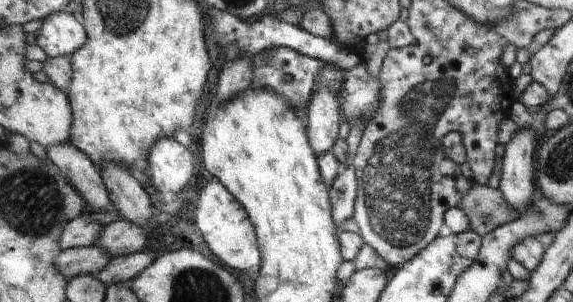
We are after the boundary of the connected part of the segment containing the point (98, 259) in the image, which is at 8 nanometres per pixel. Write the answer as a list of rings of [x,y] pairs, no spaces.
[[[98,244],[65,249],[57,266],[67,281],[80,274],[99,274],[112,261],[111,255]]]

